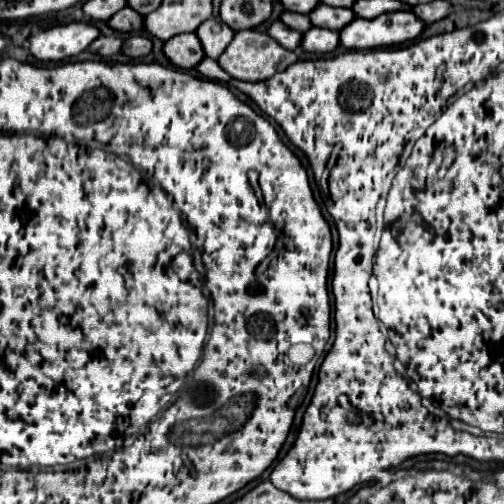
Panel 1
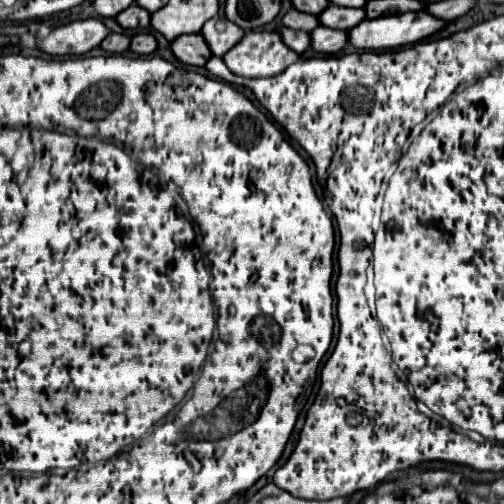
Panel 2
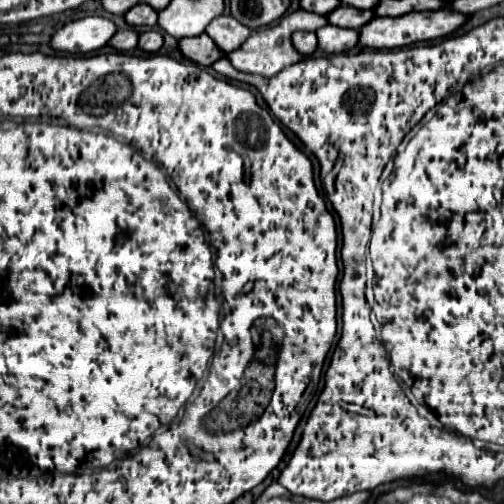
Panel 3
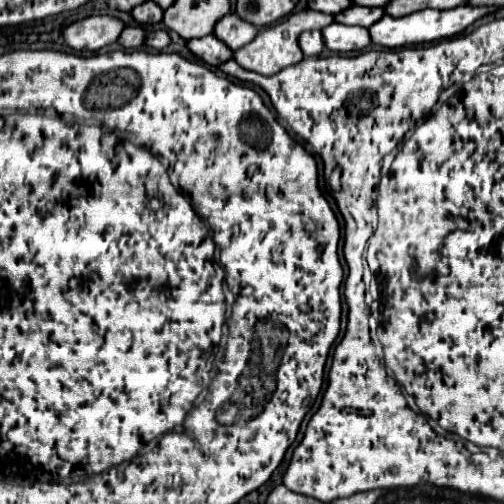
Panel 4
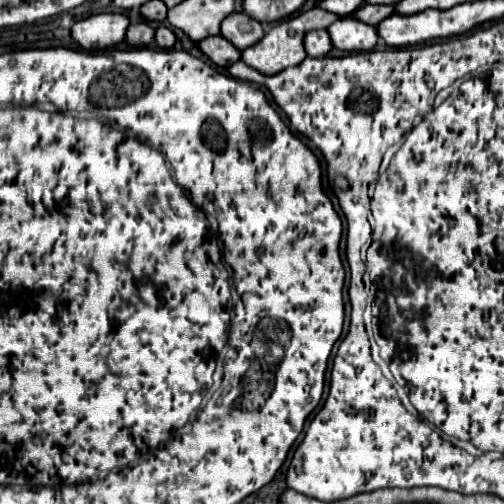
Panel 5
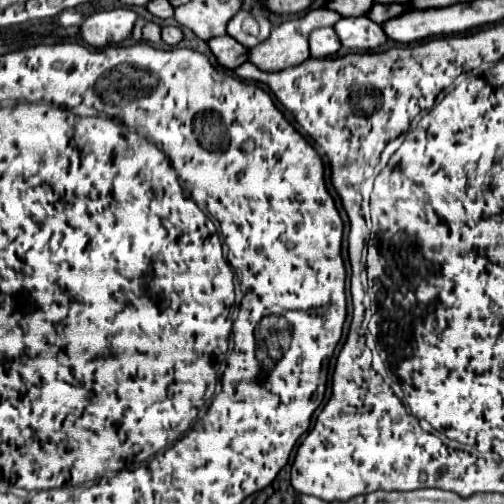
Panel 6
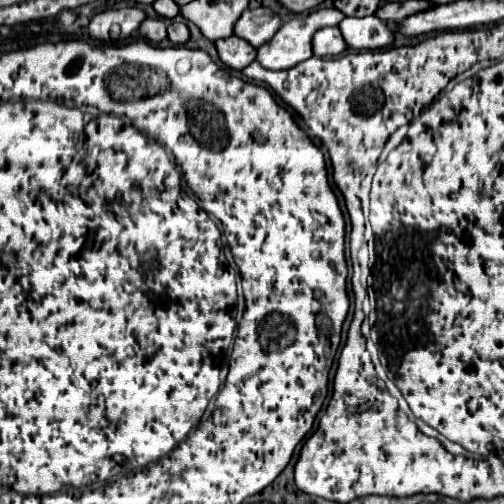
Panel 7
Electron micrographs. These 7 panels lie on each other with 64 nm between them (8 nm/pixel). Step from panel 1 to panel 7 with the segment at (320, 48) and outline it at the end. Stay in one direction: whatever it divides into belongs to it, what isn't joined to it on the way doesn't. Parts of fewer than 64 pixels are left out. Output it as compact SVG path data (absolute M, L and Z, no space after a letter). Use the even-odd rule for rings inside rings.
M376 16L366 18L344 18L338 24L346 44L354 50L378 50L390 46L394 32L388 24L380 22Z

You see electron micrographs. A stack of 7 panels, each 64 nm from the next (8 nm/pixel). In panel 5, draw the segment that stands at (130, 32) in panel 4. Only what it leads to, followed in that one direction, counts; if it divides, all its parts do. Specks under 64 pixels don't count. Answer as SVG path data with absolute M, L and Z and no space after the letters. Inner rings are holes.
M146 22L140 24L132 24L126 32L126 44L130 46L148 46L154 42L154 28L148 26Z

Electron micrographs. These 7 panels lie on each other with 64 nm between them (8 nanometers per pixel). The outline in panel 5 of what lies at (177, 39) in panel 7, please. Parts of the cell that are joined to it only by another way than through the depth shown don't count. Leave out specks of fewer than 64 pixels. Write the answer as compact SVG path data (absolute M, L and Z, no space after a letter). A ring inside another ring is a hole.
M158 26L156 28L156 36L154 36L154 40L156 40L156 44L160 46L160 48L172 48L172 44L174 44L174 34L172 34L172 30L170 28L166 28L166 26Z

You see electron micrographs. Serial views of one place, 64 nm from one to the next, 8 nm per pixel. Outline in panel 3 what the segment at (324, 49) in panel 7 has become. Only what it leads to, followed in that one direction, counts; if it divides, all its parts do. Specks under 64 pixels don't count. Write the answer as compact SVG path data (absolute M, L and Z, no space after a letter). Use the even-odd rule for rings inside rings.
M294 32L292 34L292 44L294 48L302 54L302 56L308 56L316 50L316 34L314 32Z

